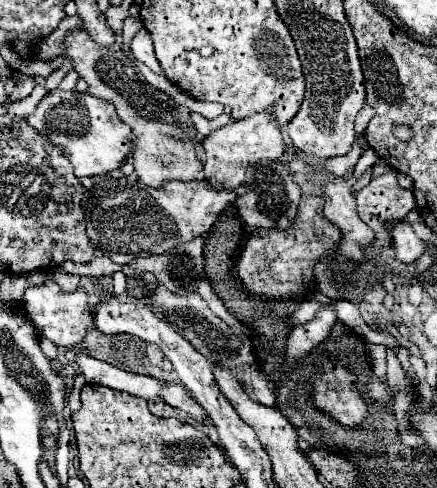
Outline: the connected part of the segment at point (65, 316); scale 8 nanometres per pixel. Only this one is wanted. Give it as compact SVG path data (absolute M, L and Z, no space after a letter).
M48 279L42 285L28 287L20 305L26 311L26 317L36 327L36 331L42 333L42 337L50 339L58 347L74 347L84 341L84 337L90 329L94 329L94 315L88 305L88 295L82 287L78 287L72 293L62 293L60 285L52 279Z

